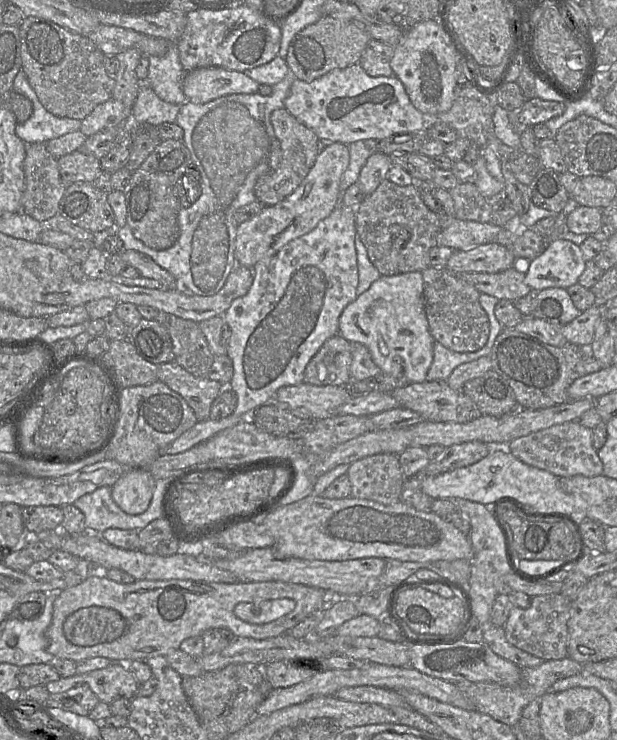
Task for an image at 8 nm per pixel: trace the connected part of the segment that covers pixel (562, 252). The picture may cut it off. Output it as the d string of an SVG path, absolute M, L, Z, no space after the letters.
M558 239L545 251L524 266L525 284L532 291L547 288L564 288L578 283L586 261L580 247L569 240Z

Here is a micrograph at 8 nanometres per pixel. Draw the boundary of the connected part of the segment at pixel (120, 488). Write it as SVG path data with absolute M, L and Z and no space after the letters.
M129 469L111 487L112 498L125 513L142 514L152 500L155 481L147 469Z

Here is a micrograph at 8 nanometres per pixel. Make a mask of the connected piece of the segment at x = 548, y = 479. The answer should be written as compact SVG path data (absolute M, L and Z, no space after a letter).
M499 446L492 447L492 451L488 456L470 466L457 468L436 476L424 478L421 489L433 499L456 497L488 505L493 504L503 496L512 496L531 510L535 510L539 513L562 512L575 514L574 497L562 491L558 482L559 477L545 470L525 464L508 451L505 446Z

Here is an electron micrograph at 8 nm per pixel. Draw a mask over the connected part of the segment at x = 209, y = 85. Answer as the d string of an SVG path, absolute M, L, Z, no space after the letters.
M220 67L194 69L183 79L186 100L194 104L204 104L229 94L258 93L259 86L244 72Z

